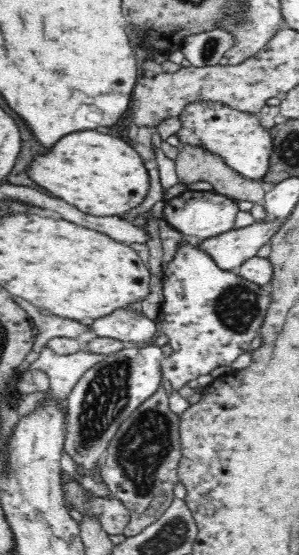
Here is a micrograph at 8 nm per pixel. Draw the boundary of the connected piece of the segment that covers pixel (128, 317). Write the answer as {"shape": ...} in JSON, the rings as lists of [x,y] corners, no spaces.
{"shape":[[[139,302],[115,309],[103,318],[88,322],[88,326],[97,337],[127,341],[136,346],[149,344],[156,333],[155,322],[142,313]]]}

